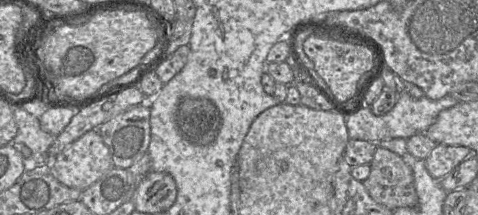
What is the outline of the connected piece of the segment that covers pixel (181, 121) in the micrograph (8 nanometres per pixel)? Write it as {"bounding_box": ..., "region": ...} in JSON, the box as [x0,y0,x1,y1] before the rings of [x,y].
{"bounding_box":[174,96,221,145],"region":[[[180,96],[174,109],[174,122],[183,139],[197,145],[209,145],[217,137],[221,117],[211,101]]]}

